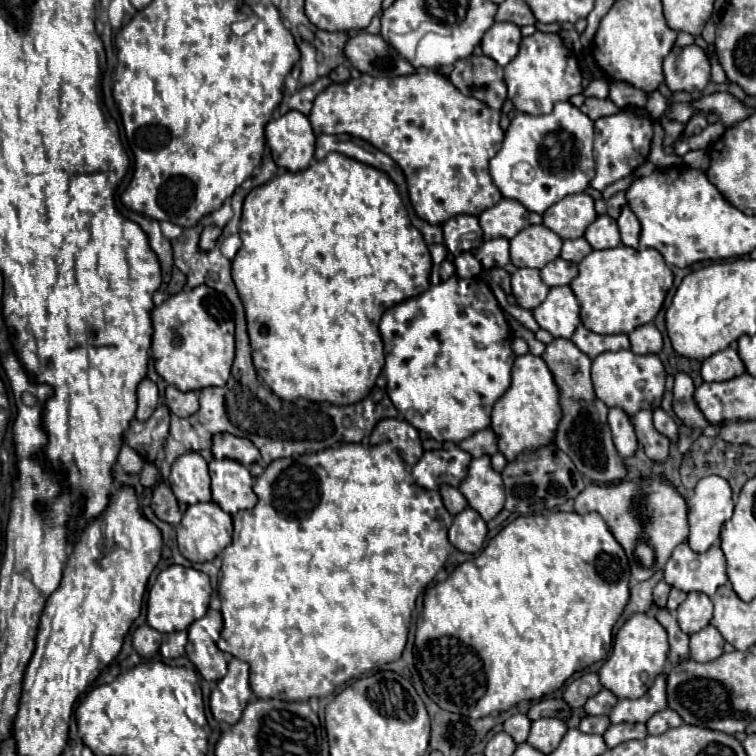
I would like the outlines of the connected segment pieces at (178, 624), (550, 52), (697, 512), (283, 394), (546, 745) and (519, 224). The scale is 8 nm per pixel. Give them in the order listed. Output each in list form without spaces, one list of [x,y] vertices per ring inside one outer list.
[[[167,566],[165,570],[159,572],[155,584],[149,588],[147,594],[147,624],[155,628],[157,632],[175,632],[175,630],[187,630],[195,620],[203,618],[207,608],[209,608],[209,598],[211,598],[211,584],[209,576],[195,570],[195,568],[185,568],[185,566]]]
[[[539,30],[523,38],[519,54],[505,66],[505,82],[513,106],[519,112],[535,116],[549,114],[555,102],[569,100],[573,94],[583,92],[583,74],[573,50],[565,46],[559,34],[541,34]]]
[[[721,476],[701,478],[695,486],[689,506],[689,548],[693,552],[705,552],[719,540],[723,522],[733,514],[731,486]]]
[[[331,152],[327,158],[313,162],[309,168],[305,168],[301,172],[283,172],[283,174],[277,174],[275,178],[271,178],[269,182],[253,188],[245,196],[245,202],[243,202],[243,216],[241,216],[241,232],[239,234],[241,234],[243,244],[233,258],[231,276],[237,286],[239,298],[245,306],[247,332],[251,338],[253,366],[255,366],[257,374],[281,400],[305,398],[305,400],[315,400],[315,402],[331,402],[337,406],[361,402],[369,394],[369,390],[373,388],[373,384],[385,364],[383,342],[381,342],[381,334],[379,334],[381,314],[389,306],[395,306],[397,302],[403,302],[405,298],[413,298],[429,288],[431,254],[427,250],[427,244],[425,244],[421,232],[411,224],[407,208],[405,208],[393,180],[385,172],[381,172],[369,164],[363,164],[355,158],[343,156],[339,152]]]
[[[539,718],[531,722],[527,744],[531,744],[543,754],[551,754],[559,746],[565,732],[567,732],[567,724],[561,722],[559,718]]]
[[[503,198],[479,216],[485,238],[513,238],[529,226],[529,212],[517,200]]]

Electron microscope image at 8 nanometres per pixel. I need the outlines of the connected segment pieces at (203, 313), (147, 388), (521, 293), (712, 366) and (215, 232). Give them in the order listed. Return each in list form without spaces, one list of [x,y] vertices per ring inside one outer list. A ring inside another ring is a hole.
[[[209,286],[181,290],[153,308],[153,344],[151,356],[157,374],[175,384],[181,392],[209,386],[225,386],[235,356],[235,322],[231,302]]]
[[[143,378],[137,386],[137,412],[135,418],[137,420],[147,420],[153,410],[159,404],[159,394],[157,394],[157,386],[155,382],[151,382],[149,378]]]
[[[519,268],[511,276],[511,290],[513,290],[513,296],[515,296],[519,306],[523,306],[527,310],[533,310],[545,300],[547,292],[549,292],[549,286],[545,286],[545,282],[541,280],[539,270]]]
[[[725,348],[703,360],[701,376],[705,382],[723,382],[745,374],[745,364],[741,362],[735,348]]]
[[[205,226],[203,234],[201,234],[201,240],[199,240],[199,250],[201,252],[209,252],[211,248],[215,248],[219,234],[221,234],[221,228],[217,228],[217,226]]]

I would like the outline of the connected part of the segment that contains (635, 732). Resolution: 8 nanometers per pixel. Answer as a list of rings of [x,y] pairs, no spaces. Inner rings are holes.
[[[621,722],[621,724],[611,724],[603,738],[605,738],[605,744],[609,748],[621,744],[621,742],[627,742],[627,740],[635,740],[635,738],[645,738],[647,736],[647,728],[645,724],[637,722],[637,724],[629,724],[629,722]]]

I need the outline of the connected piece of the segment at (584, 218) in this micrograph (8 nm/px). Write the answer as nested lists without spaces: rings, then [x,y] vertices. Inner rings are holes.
[[[585,192],[565,196],[543,214],[543,224],[563,240],[581,238],[587,226],[597,218],[593,198]]]

